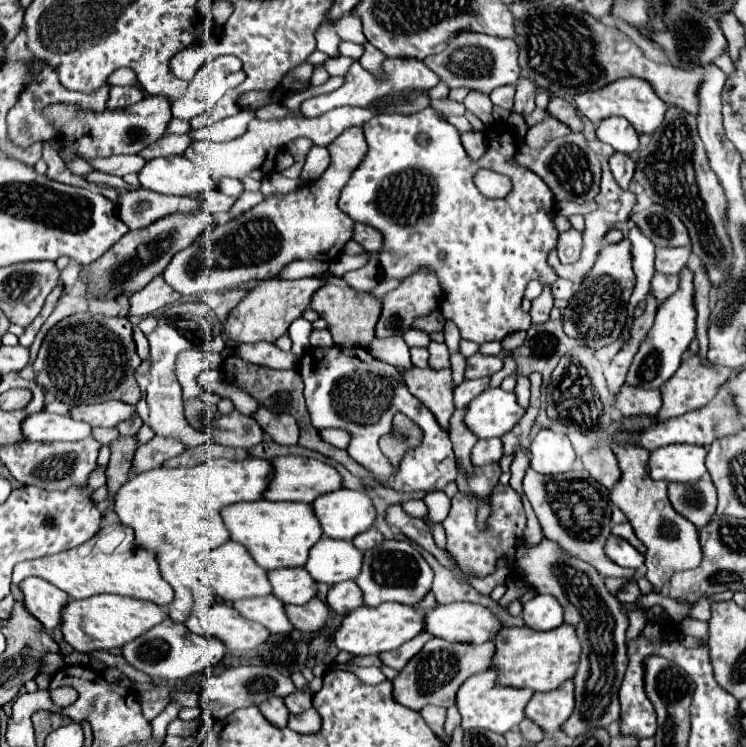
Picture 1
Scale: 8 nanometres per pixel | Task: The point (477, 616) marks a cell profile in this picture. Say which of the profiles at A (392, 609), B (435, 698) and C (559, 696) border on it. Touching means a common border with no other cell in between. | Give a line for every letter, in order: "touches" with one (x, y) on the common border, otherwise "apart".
A: touches (422, 621)
B: touches (460, 641)
C: apart

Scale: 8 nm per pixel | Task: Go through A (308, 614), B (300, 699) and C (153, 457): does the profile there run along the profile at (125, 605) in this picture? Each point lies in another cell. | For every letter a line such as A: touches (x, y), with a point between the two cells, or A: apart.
A: apart
B: apart
C: apart

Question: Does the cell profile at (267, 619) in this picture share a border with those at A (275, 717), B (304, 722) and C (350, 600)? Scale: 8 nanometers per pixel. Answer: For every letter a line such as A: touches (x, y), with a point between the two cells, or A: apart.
A: apart
B: apart
C: apart

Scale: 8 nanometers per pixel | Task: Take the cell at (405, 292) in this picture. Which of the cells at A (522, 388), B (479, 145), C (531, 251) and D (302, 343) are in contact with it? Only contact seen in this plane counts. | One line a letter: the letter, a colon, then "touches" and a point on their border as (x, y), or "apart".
A: apart
B: apart
C: touches (435, 275)
D: apart

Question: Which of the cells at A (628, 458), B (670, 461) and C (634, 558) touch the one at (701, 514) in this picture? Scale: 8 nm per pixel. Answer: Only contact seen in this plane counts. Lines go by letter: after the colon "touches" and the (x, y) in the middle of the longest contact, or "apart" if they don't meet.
A: touches (678, 511)
B: touches (687, 482)
C: apart

